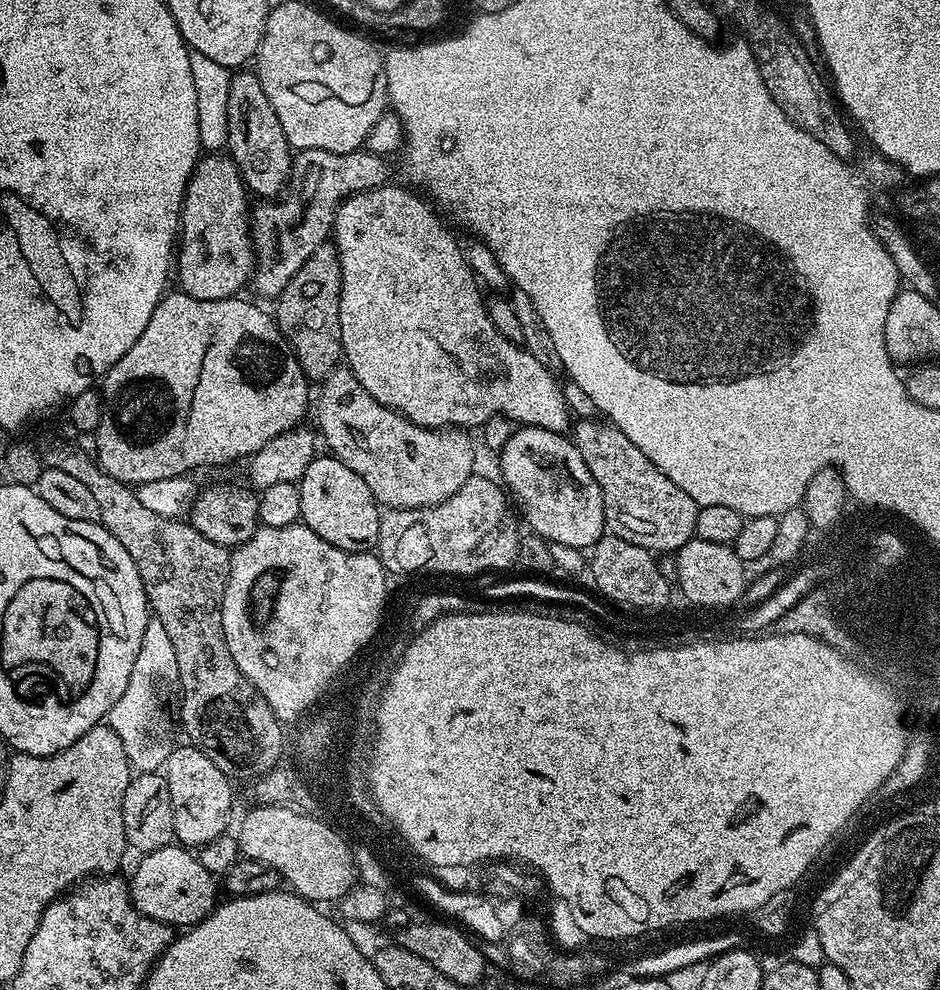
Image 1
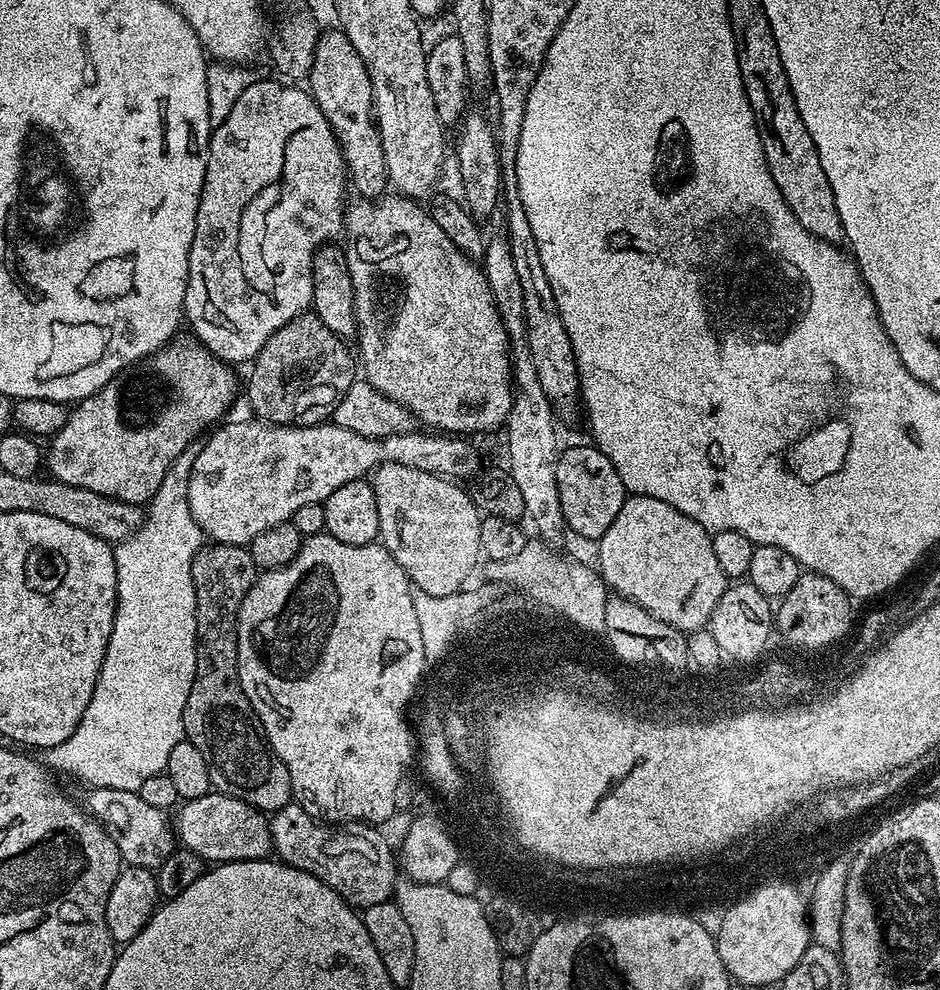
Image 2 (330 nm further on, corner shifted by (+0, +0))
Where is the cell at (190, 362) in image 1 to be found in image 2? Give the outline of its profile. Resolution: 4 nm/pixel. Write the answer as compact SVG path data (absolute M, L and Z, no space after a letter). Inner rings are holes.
M188 334L177 335L151 356L133 364L130 370L110 378L102 390L79 401L69 411L66 426L51 437L52 445L46 448L46 468L52 471L51 479L82 490L94 490L94 494L121 500L123 504L147 505L158 486L162 486L162 478L166 478L166 470L170 470L174 458L189 448L198 432L207 424L215 425L227 410L232 383L236 380L232 372L235 371L199 340Z

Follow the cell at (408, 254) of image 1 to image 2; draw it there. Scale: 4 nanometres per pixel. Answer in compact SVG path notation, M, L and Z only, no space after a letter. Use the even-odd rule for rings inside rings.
M385 194L374 200L360 198L355 202L357 204L347 205L344 214L342 240L348 245L343 245L342 251L350 270L350 282L354 286L354 314L356 315L354 340L355 343L360 343L358 364L362 369L363 379L367 380L370 386L374 386L374 390L386 394L386 398L408 409L421 425L429 424L429 426L424 425L429 429L439 430L444 434L468 434L464 432L492 432L496 427L500 428L511 412L512 350L509 347L506 326L503 324L503 318L500 317L481 265L472 261L466 254L462 254L462 250L458 250L458 246L454 246L454 242L446 238L446 233L442 230L442 226L438 226L431 211L423 212L416 205L419 203L415 199L399 194Z

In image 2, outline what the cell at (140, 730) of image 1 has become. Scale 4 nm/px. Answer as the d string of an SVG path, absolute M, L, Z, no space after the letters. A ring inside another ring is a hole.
M189 446L174 458L170 470L166 470L166 478L162 478L162 486L158 486L156 493L152 495L151 500L146 505L144 520L140 524L140 529L127 540L121 540L115 545L116 554L116 617L114 626L110 634L110 642L106 646L106 654L102 662L102 670L98 674L98 682L94 686L94 694L70 738L53 748L45 748L42 752L42 760L49 769L66 770L73 772L80 780L85 780L85 785L93 788L113 788L114 790L130 790L139 792L142 782L146 778L154 778L154 774L164 772L168 767L170 750L180 740L185 739L184 734L184 711L186 710L186 698L190 698L190 686L194 682L196 673L196 591L192 581L192 563L194 554L203 548L206 543L206 537L198 522L194 522L194 514L190 514L190 504L188 502L188 479L190 470L194 470L194 458L197 449Z

